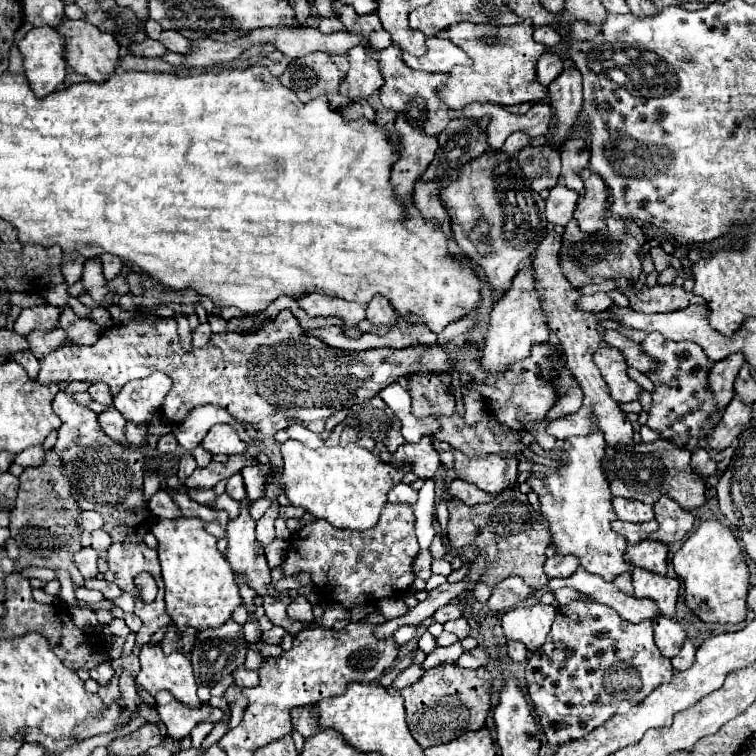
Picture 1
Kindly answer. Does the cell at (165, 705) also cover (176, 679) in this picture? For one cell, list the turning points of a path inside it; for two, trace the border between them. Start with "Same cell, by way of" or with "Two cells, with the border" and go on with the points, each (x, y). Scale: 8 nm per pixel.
Two cells, with the border (155, 697), (160, 691), (166, 690), (169, 691), (176, 699), (179, 699), (182, 703), (184, 703), (185, 706), (191, 708), (200, 708), (201, 704)

